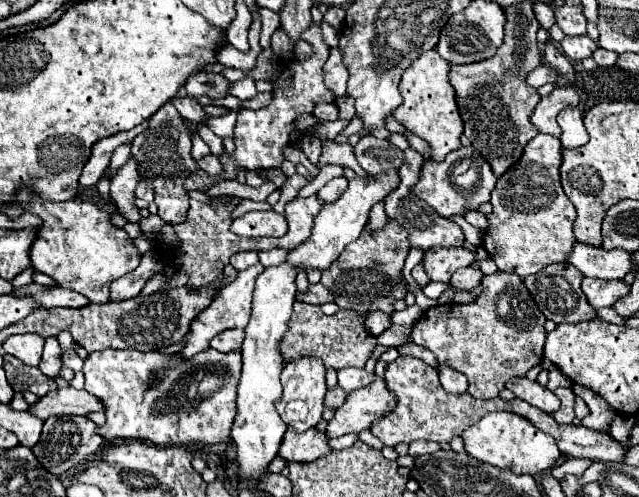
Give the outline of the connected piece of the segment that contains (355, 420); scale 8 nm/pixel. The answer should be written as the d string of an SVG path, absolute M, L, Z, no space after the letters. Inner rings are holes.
M374 376L374 382L362 390L350 392L346 402L336 410L330 422L321 419L318 430L325 431L330 438L338 438L350 432L362 432L372 426L372 422L390 414L398 404L396 394L386 386L384 378Z

